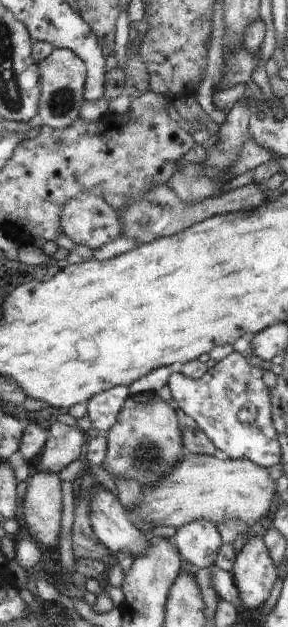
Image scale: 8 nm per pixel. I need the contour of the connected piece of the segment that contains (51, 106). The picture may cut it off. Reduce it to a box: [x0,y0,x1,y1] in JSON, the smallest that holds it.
[40,48,88,130]

